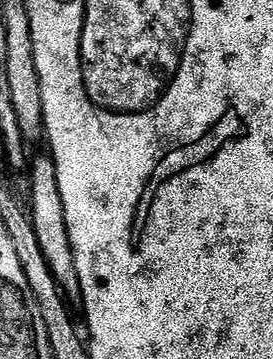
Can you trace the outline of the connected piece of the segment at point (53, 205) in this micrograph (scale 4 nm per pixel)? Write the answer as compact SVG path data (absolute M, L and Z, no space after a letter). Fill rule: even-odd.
M34 156L28 173L30 180L30 204L28 211L30 221L40 242L40 251L44 254L44 262L48 262L48 270L52 270L52 278L56 278L58 287L67 301L74 302L82 295L80 278L76 274L76 258L72 254L72 242L68 238L68 222L64 218L64 198L60 198L58 175L54 165L54 157Z

